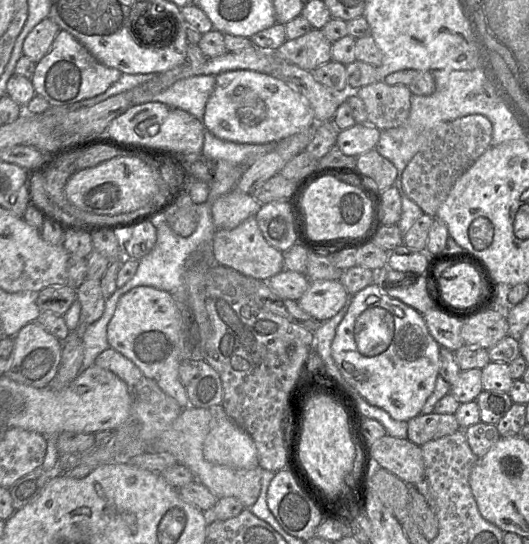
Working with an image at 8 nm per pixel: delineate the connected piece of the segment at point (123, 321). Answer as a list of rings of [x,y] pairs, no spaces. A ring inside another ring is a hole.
[[[137,286],[119,299],[107,326],[107,340],[111,348],[131,360],[144,376],[156,381],[163,392],[186,408],[189,399],[179,379],[181,330],[181,316],[172,293]]]

